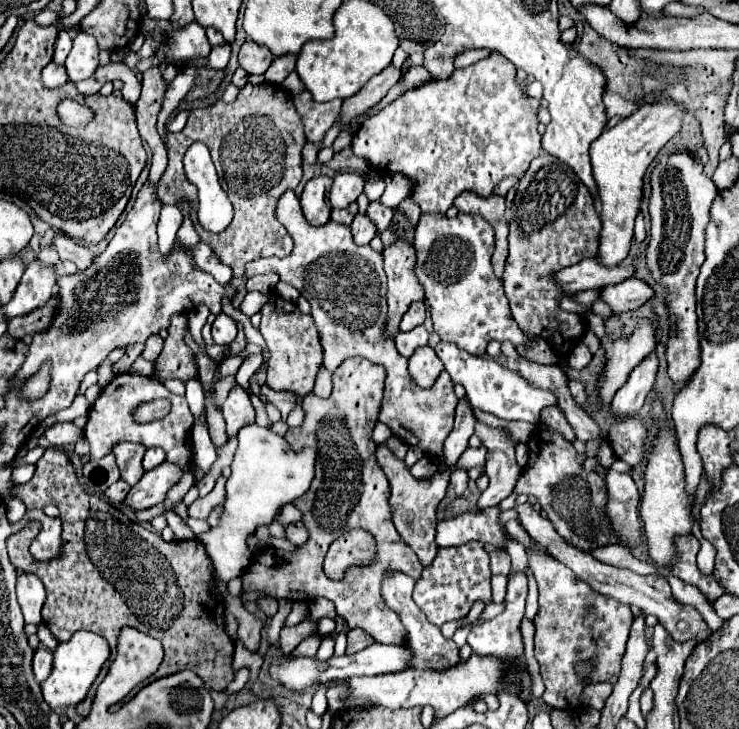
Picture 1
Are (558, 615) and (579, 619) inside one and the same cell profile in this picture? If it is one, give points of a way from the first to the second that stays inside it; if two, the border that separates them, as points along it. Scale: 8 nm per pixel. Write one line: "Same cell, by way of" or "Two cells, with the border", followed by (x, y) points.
Same cell, by way of (573, 618)

